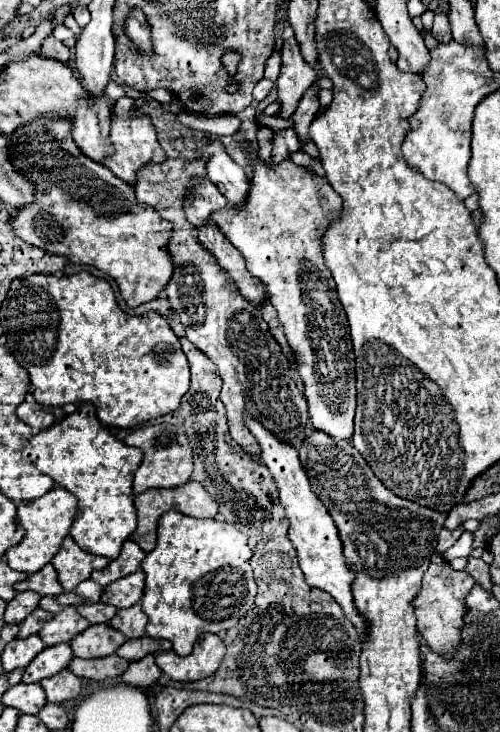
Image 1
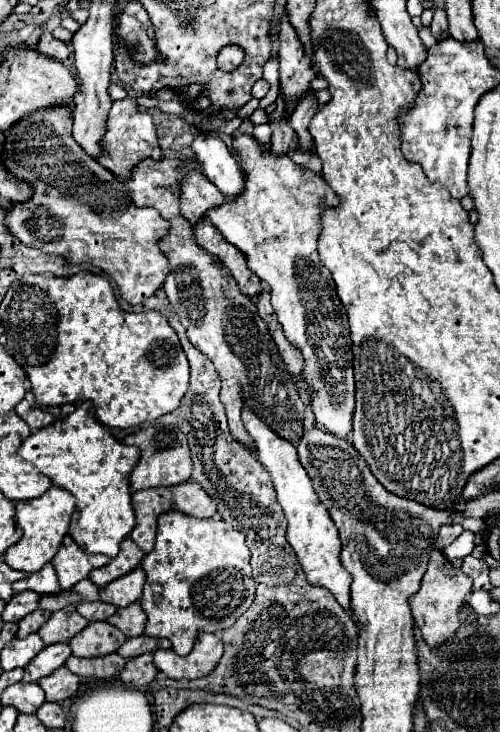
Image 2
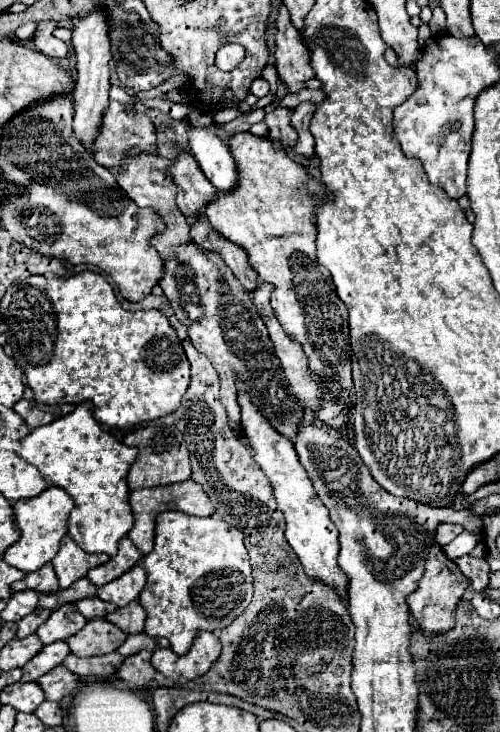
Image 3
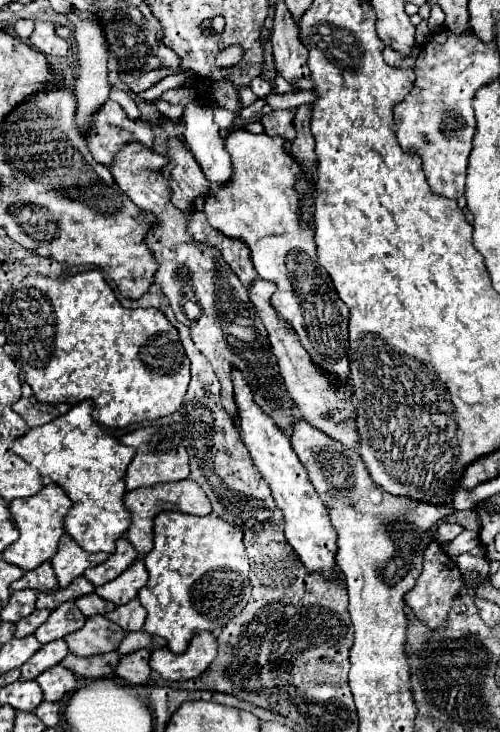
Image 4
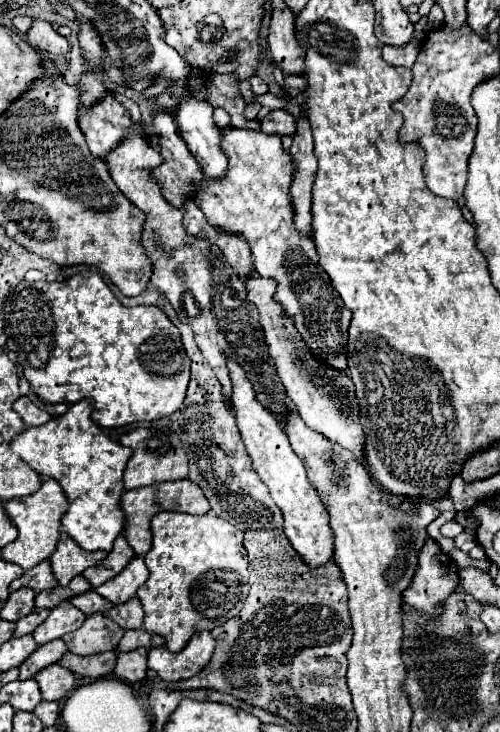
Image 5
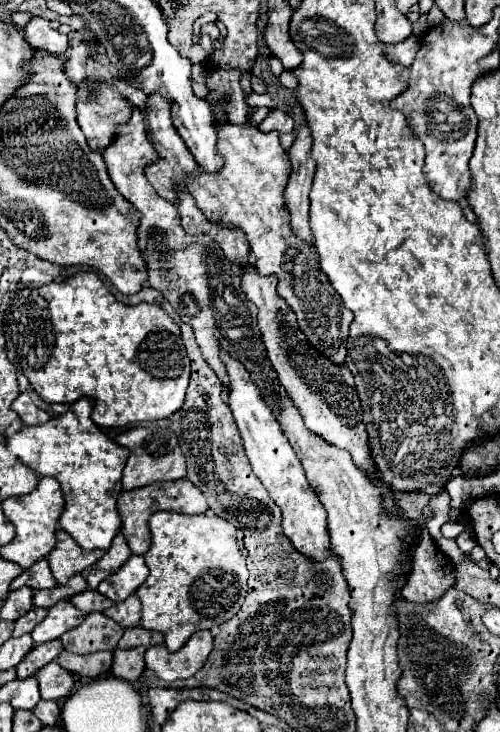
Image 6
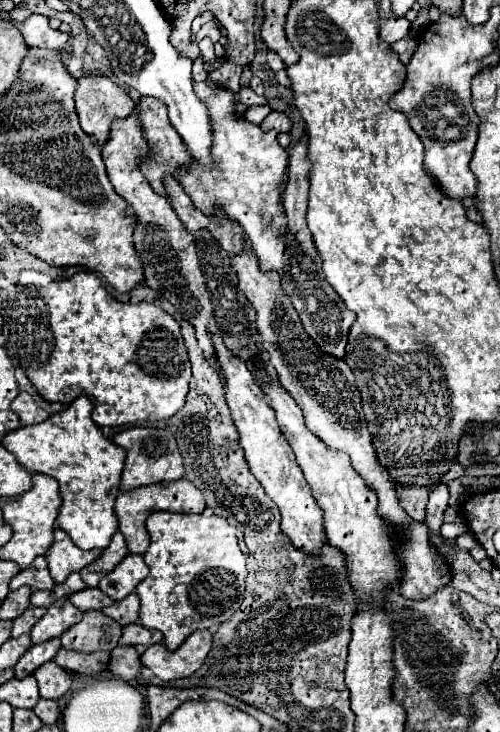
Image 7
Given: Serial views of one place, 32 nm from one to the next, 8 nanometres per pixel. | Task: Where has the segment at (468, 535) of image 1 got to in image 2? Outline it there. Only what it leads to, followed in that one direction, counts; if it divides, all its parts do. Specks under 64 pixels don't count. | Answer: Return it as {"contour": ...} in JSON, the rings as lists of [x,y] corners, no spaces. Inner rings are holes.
{"contour":[[[462,532],[446,550],[444,550],[444,556],[448,560],[454,560],[454,558],[462,558],[462,556],[468,556],[472,554],[474,550],[474,534],[472,532]]]}

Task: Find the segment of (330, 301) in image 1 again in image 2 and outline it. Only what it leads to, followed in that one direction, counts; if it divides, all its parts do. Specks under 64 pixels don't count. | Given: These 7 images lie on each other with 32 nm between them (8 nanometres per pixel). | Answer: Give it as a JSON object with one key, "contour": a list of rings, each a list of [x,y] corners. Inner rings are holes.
{"contour":[[[240,134],[234,138],[234,148],[242,156],[242,168],[246,172],[246,188],[236,200],[226,200],[224,208],[214,208],[208,212],[208,220],[216,224],[222,236],[234,244],[248,262],[252,274],[268,284],[272,306],[278,322],[284,328],[284,336],[294,344],[304,358],[302,376],[310,386],[310,410],[314,414],[314,424],[336,438],[346,438],[352,432],[354,414],[354,370],[352,370],[352,342],[348,330],[348,318],[342,302],[336,296],[334,280],[330,272],[322,266],[318,256],[318,236],[322,232],[322,214],[326,208],[336,208],[340,198],[316,172],[294,164],[288,156],[264,154],[256,138]]]}

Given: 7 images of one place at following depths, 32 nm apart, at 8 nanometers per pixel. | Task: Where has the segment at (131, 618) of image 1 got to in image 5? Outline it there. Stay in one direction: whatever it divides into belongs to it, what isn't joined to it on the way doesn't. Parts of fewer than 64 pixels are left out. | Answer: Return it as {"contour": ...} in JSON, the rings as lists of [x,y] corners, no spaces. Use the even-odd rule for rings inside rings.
{"contour":[[[132,598],[124,604],[114,606],[112,610],[106,612],[106,616],[110,620],[114,620],[116,624],[120,624],[124,630],[140,630],[142,628],[142,620],[144,620],[144,610],[138,598]]]}

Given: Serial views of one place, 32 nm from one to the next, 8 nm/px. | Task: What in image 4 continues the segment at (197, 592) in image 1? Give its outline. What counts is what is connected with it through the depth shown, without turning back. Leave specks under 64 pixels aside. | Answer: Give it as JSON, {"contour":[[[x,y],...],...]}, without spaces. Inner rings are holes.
{"contour":[[[162,512],[156,516],[154,520],[154,548],[152,552],[148,552],[144,556],[144,566],[148,570],[148,582],[146,586],[138,592],[138,600],[142,602],[142,606],[146,608],[148,616],[146,616],[146,624],[144,624],[144,630],[152,636],[162,636],[168,640],[168,646],[174,654],[182,654],[186,652],[186,648],[190,646],[190,640],[196,632],[202,632],[202,630],[216,630],[216,628],[224,628],[234,616],[238,616],[244,606],[248,604],[250,600],[250,590],[252,590],[252,584],[250,584],[250,564],[248,564],[248,554],[246,554],[246,548],[242,544],[242,532],[238,528],[234,528],[232,524],[224,522],[220,516],[216,514],[208,514],[208,516],[190,516],[190,514],[180,514],[180,512]]]}

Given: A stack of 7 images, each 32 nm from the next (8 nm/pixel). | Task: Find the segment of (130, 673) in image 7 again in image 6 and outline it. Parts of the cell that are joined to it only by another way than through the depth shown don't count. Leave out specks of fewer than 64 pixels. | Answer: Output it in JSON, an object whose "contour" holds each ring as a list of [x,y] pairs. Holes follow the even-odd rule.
{"contour":[[[140,646],[140,648],[130,648],[130,650],[120,650],[120,648],[116,648],[116,650],[114,650],[112,674],[114,674],[116,678],[126,680],[126,682],[138,680],[138,678],[144,674],[144,670],[146,670],[144,652],[146,652],[144,646]]]}

